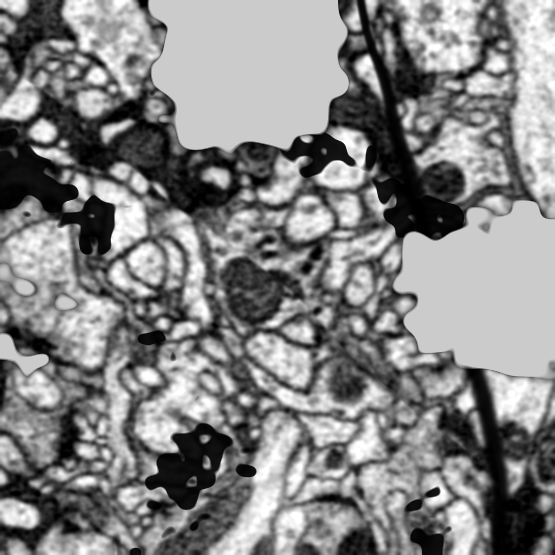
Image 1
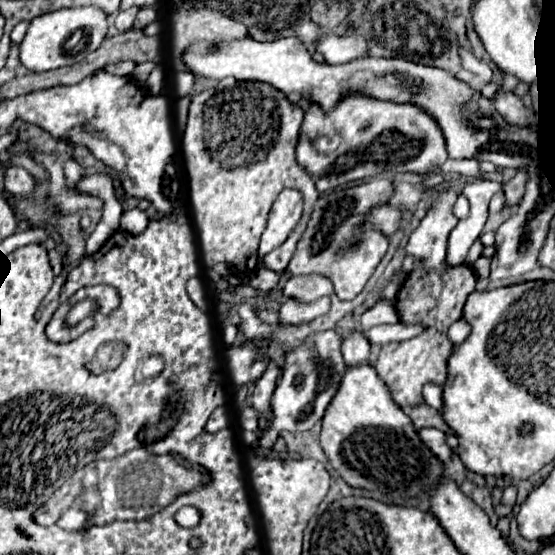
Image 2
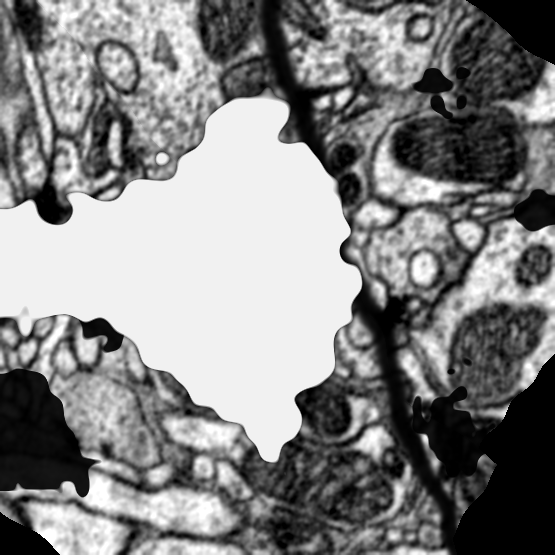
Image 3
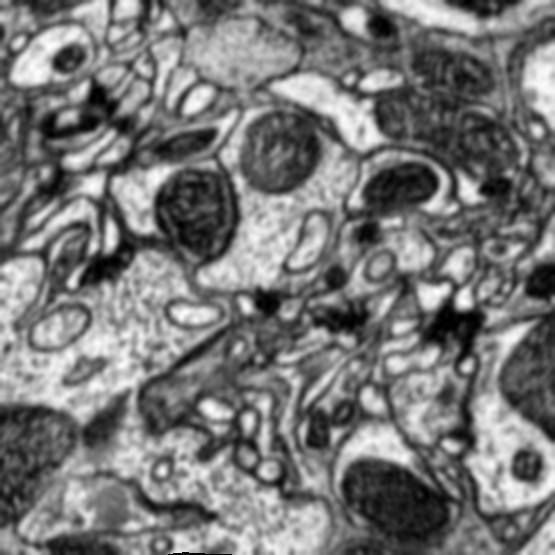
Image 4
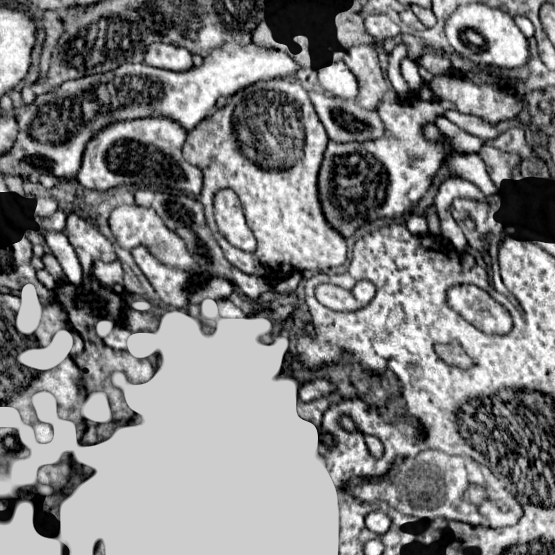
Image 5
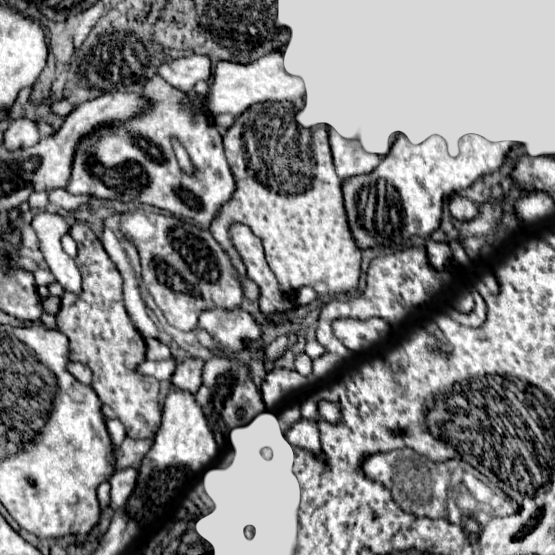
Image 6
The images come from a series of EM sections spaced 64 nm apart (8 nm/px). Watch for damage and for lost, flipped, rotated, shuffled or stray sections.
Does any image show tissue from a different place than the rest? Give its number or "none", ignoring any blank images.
1

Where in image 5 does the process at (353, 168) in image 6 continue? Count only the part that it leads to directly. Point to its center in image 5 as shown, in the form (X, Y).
(346, 122)

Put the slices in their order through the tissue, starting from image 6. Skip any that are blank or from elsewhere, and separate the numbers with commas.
6, 2, 5, 4, 3

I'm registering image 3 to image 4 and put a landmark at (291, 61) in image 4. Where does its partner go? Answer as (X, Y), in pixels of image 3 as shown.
(146, 439)

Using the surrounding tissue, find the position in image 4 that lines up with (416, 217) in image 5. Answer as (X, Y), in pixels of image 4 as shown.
(126, 238)

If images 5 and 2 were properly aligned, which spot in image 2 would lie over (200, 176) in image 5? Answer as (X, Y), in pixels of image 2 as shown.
(318, 168)

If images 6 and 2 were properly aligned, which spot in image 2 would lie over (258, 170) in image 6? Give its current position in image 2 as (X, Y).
(263, 146)

